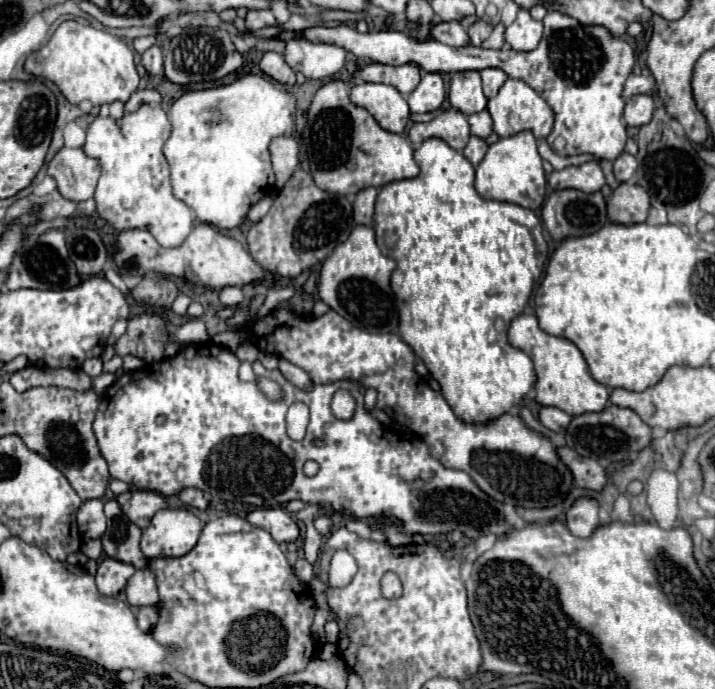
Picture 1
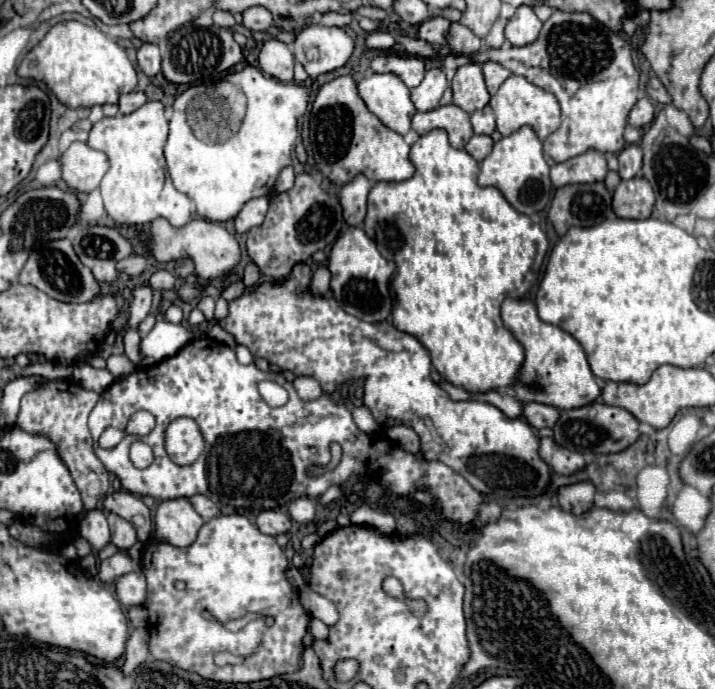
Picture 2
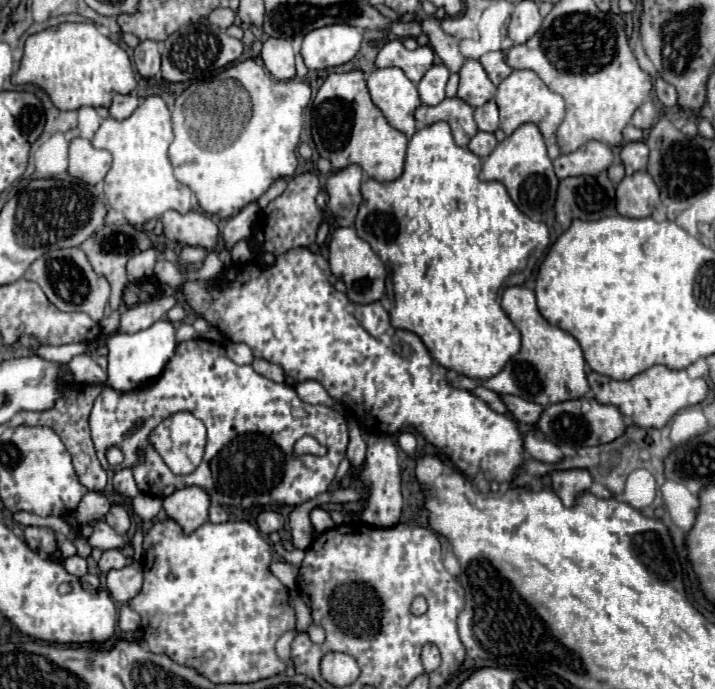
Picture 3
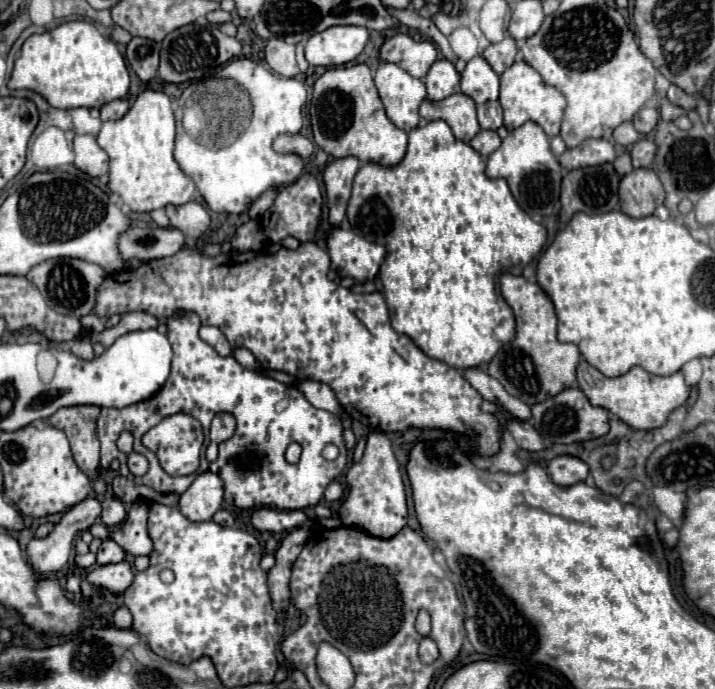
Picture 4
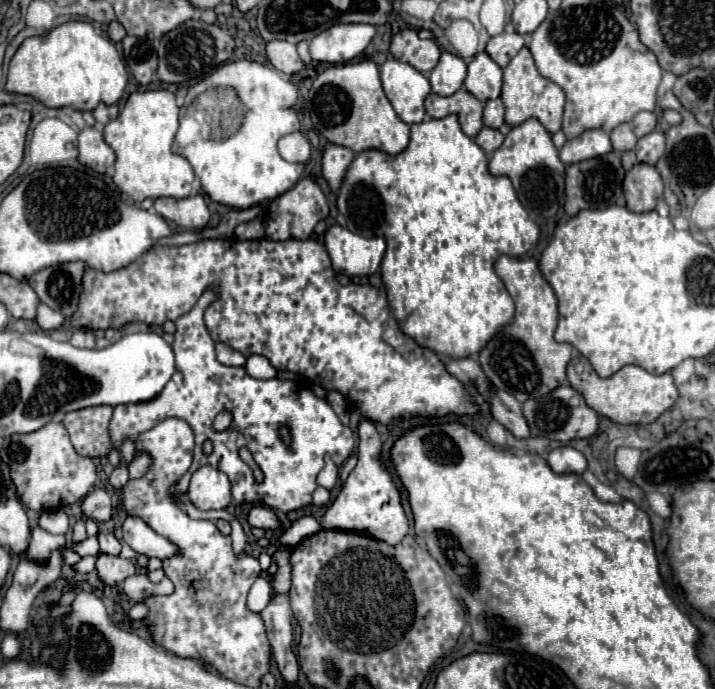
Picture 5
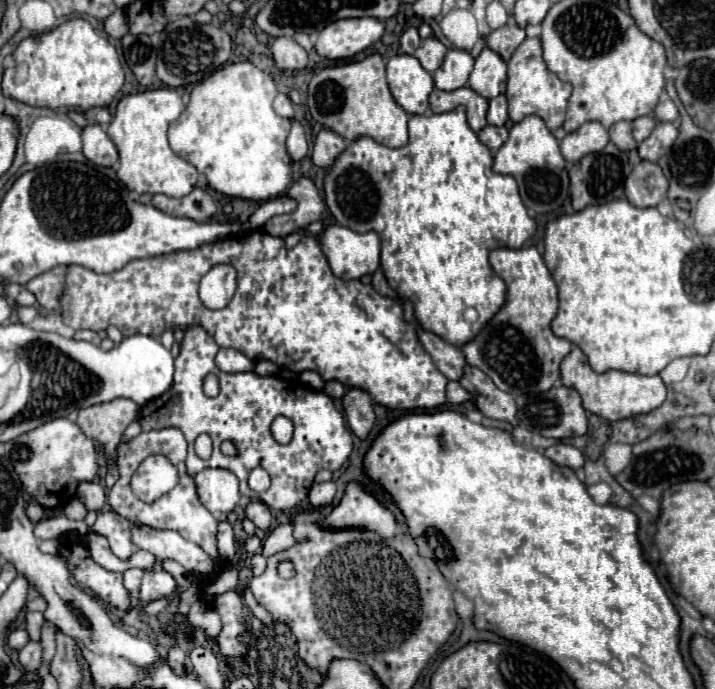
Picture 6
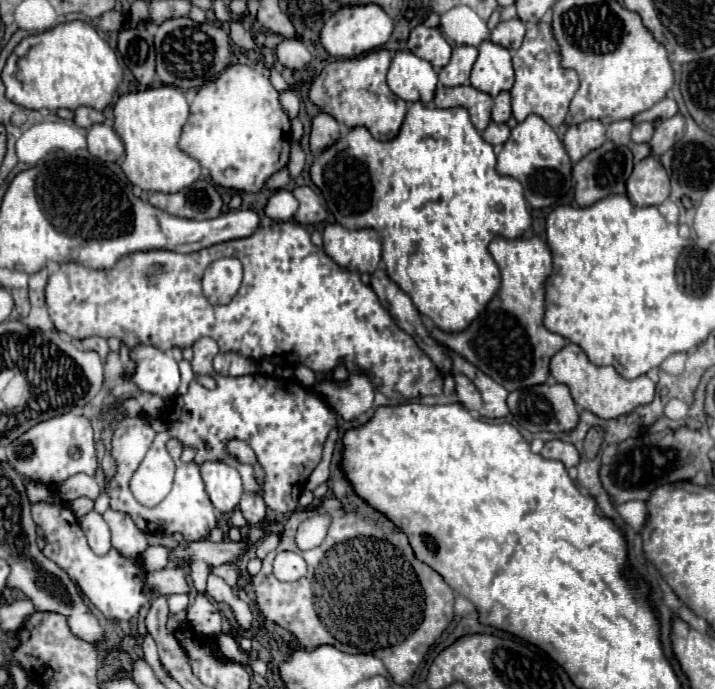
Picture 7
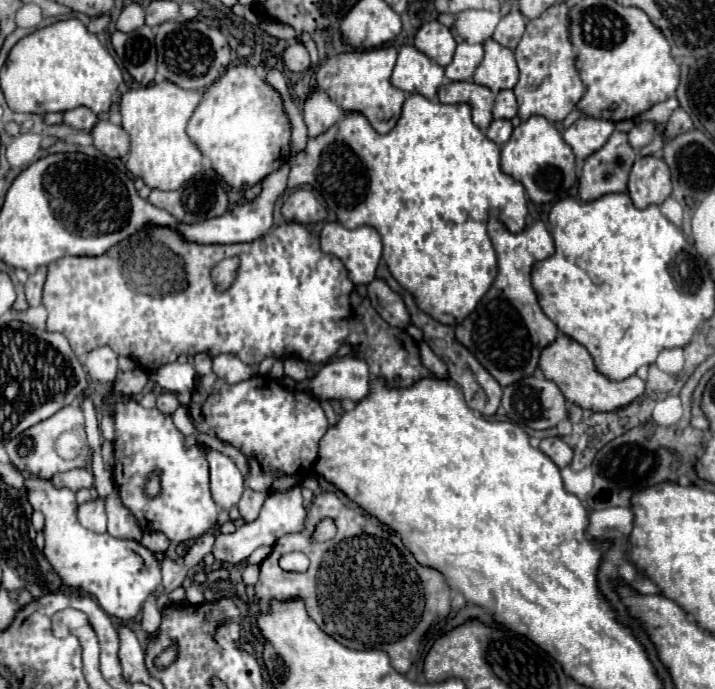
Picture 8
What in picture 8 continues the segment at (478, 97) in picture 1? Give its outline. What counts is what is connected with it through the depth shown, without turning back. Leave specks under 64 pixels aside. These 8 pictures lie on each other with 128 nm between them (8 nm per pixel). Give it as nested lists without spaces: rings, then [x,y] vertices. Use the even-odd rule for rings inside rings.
[[[486,40],[484,60],[480,62],[472,78],[476,84],[486,86],[492,92],[514,88],[518,82],[518,68],[512,50],[504,48],[496,40]]]

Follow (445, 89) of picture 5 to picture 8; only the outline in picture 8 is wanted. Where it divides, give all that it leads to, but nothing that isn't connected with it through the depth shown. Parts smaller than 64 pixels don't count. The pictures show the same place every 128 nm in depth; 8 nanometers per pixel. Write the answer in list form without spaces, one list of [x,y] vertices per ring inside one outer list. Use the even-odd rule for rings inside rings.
[[[460,42],[456,46],[456,52],[454,52],[454,60],[444,68],[446,72],[446,78],[450,82],[462,82],[462,80],[468,80],[476,66],[480,64],[484,56],[484,50],[482,50],[482,44],[468,44],[468,42]]]

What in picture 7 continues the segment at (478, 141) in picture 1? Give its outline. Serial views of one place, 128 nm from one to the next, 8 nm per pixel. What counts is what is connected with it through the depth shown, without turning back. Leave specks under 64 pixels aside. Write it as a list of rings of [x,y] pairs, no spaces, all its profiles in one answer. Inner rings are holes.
[[[490,122],[488,128],[482,132],[482,138],[486,142],[490,142],[492,146],[504,144],[508,140],[508,136],[510,136],[510,128],[506,124],[496,124],[496,122]]]

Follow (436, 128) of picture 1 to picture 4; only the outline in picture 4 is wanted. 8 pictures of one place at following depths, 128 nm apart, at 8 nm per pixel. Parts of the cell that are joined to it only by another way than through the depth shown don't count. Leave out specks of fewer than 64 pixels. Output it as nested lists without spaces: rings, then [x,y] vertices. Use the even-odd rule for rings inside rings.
[[[452,94],[436,104],[424,100],[420,106],[420,116],[424,120],[444,120],[452,128],[454,136],[462,142],[470,142],[480,132],[476,104],[464,94]]]

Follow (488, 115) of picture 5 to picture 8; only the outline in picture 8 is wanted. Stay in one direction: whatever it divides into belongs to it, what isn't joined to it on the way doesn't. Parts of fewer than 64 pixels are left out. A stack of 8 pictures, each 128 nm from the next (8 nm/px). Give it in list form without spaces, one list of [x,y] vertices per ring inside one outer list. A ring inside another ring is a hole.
[[[502,90],[498,96],[496,96],[496,104],[494,104],[494,118],[514,118],[516,116],[516,110],[518,110],[518,104],[516,104],[516,96],[512,90]]]

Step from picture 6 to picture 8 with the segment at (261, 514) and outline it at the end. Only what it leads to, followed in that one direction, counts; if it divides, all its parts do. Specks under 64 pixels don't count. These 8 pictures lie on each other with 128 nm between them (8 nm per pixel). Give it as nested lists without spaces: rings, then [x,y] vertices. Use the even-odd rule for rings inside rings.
[[[244,490],[240,502],[238,502],[238,510],[240,510],[240,516],[244,522],[252,522],[258,518],[260,514],[260,508],[264,504],[266,496],[262,492],[256,492],[256,490]]]

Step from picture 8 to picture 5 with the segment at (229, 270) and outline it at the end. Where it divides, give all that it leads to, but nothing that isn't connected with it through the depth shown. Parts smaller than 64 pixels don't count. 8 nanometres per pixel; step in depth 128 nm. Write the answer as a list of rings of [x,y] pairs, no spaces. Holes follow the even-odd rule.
[[[210,290],[204,292],[204,296],[196,302],[196,306],[174,322],[176,332],[174,332],[172,348],[176,354],[178,372],[170,378],[164,390],[148,402],[124,404],[114,408],[110,428],[108,428],[112,448],[120,450],[124,440],[136,440],[140,432],[150,430],[154,424],[162,422],[168,416],[182,416],[182,420],[186,420],[194,428],[196,448],[194,448],[194,462],[190,470],[176,484],[170,486],[172,494],[184,496],[184,492],[188,490],[190,476],[200,466],[210,464],[222,470],[230,478],[232,500],[236,500],[238,504],[264,504],[278,512],[292,512],[302,506],[308,506],[312,504],[312,492],[318,488],[316,476],[324,468],[324,454],[330,454],[332,462],[336,466],[342,466],[354,448],[354,434],[348,426],[342,426],[342,422],[330,408],[330,404],[314,396],[310,388],[304,390],[292,380],[280,380],[280,378],[256,380],[256,378],[250,378],[240,366],[234,368],[234,366],[220,364],[214,354],[214,340],[210,338],[202,320],[202,312],[212,300],[214,300],[214,294]],[[226,408],[232,412],[232,418],[234,418],[230,430],[234,430],[240,436],[236,440],[236,448],[246,446],[252,452],[254,462],[260,466],[264,474],[264,480],[260,484],[254,480],[252,468],[240,460],[238,452],[232,452],[226,448],[230,430],[212,432],[214,416]],[[282,426],[290,430],[290,448],[284,444],[278,432]],[[206,440],[212,440],[212,446],[214,446],[210,456],[206,456],[202,450]],[[238,472],[244,472],[244,480],[234,482]]]

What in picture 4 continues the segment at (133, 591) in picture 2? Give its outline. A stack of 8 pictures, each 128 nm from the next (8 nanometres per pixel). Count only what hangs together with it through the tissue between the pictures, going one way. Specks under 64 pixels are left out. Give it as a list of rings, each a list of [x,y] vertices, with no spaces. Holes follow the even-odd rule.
[[[128,562],[106,564],[106,566],[98,566],[96,570],[92,570],[86,576],[86,580],[90,580],[94,586],[110,590],[114,596],[122,596],[134,582],[134,570]]]

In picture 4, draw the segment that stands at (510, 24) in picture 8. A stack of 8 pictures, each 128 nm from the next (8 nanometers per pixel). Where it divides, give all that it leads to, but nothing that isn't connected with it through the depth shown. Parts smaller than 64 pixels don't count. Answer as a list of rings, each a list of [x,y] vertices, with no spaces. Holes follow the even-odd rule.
[[[506,36],[502,42],[498,44],[490,44],[482,56],[486,58],[486,62],[492,66],[492,70],[496,74],[502,74],[506,68],[510,68],[516,62],[518,56],[518,48],[514,44],[514,40],[510,36]]]

